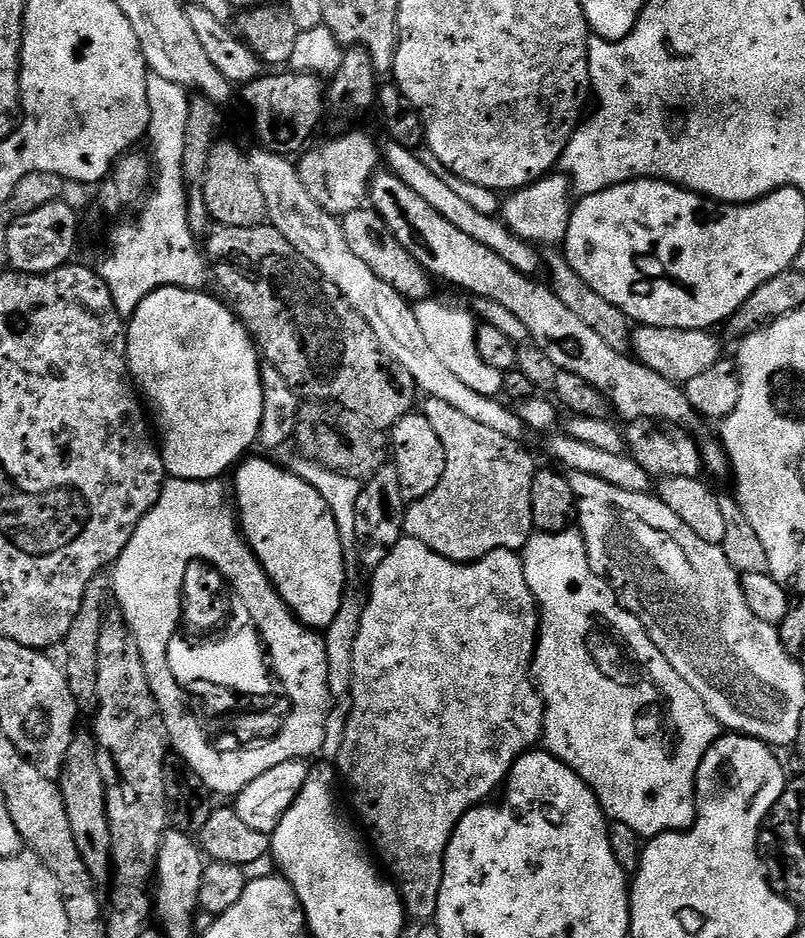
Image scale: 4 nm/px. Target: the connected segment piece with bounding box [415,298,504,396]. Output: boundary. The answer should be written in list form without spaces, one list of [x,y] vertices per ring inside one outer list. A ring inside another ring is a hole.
[[[427,298],[415,305],[418,326],[422,326],[422,334],[426,334],[426,342],[430,342],[430,350],[454,370],[454,374],[466,382],[478,394],[496,396],[503,389],[504,377],[494,366],[490,366],[480,357],[476,345],[476,329],[478,320],[475,320],[464,308],[455,308],[452,304],[443,304],[435,298]]]

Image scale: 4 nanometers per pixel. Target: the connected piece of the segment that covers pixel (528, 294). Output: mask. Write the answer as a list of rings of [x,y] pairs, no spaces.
[[[388,174],[388,177],[377,188],[375,185],[371,189],[370,204],[388,224],[388,229],[406,246],[409,254],[419,261],[425,269],[435,277],[441,276],[442,279],[449,280],[452,284],[458,284],[478,296],[484,296],[483,298],[487,301],[501,303],[509,308],[510,312],[516,314],[526,326],[531,339],[543,345],[544,352],[550,358],[550,362],[554,362],[559,371],[578,374],[578,378],[586,378],[586,382],[590,382],[590,386],[594,386],[608,399],[615,415],[617,412],[624,422],[659,420],[665,424],[688,426],[691,425],[692,419],[697,419],[698,413],[681,385],[674,380],[666,379],[665,376],[654,370],[650,370],[621,349],[610,346],[610,342],[606,342],[606,338],[602,338],[602,334],[592,330],[586,322],[582,322],[582,318],[578,318],[578,314],[574,314],[574,310],[570,310],[570,306],[566,306],[559,300],[547,283],[539,284],[538,281],[532,280],[536,278],[519,272],[510,262],[506,262],[498,254],[494,254],[494,250],[482,246],[482,242],[476,242],[474,238],[470,238],[470,234],[464,234],[462,230],[458,230],[458,226],[446,222],[446,218],[442,218],[442,214],[438,214],[438,210],[431,208],[418,194],[414,194],[414,190],[410,190],[410,186],[406,186],[396,179],[395,175]]]

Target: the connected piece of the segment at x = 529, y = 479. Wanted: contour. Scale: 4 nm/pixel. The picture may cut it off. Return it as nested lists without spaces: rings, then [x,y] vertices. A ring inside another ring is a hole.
[[[433,396],[427,397],[423,402],[425,404],[422,408],[422,415],[426,418],[426,422],[430,422],[430,426],[434,426],[438,438],[442,438],[442,446],[446,450],[446,471],[442,474],[442,482],[438,482],[438,486],[434,486],[434,490],[430,490],[430,494],[426,494],[426,498],[411,501],[407,505],[404,514],[405,533],[416,540],[422,541],[426,546],[430,546],[440,556],[445,556],[448,560],[457,562],[478,560],[481,556],[490,554],[499,548],[519,553],[528,545],[528,539],[532,537],[534,531],[532,522],[532,483],[538,471],[538,464],[532,461],[532,456],[523,448],[523,443],[511,440],[509,436],[498,434],[498,430],[490,430],[490,426],[482,426],[482,422],[474,422],[474,418],[466,418],[466,414],[462,414],[462,410],[454,410],[454,406],[450,406],[450,402],[442,402],[442,398],[434,398]]]

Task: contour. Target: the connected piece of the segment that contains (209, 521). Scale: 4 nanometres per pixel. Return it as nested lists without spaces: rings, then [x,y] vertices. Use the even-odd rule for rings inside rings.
[[[165,479],[164,489],[158,498],[158,502],[138,522],[138,530],[134,530],[134,538],[122,550],[122,554],[116,558],[111,569],[112,591],[115,603],[120,603],[119,611],[128,623],[128,628],[134,634],[138,642],[138,650],[142,654],[142,662],[146,666],[146,678],[150,678],[150,690],[160,707],[162,718],[166,722],[168,739],[175,755],[186,758],[186,762],[206,782],[206,786],[213,794],[220,792],[228,798],[235,797],[247,784],[254,782],[258,774],[266,774],[266,770],[274,770],[274,766],[282,766],[282,762],[291,760],[304,760],[321,751],[323,746],[324,727],[327,724],[332,695],[328,689],[328,659],[326,658],[326,646],[324,637],[319,631],[313,630],[300,623],[296,615],[288,608],[288,603],[276,593],[275,586],[270,582],[266,570],[260,565],[251,545],[242,535],[242,527],[238,519],[237,509],[234,507],[233,497],[220,485],[219,479],[214,480],[173,480]],[[196,556],[212,558],[214,564],[218,564],[232,582],[238,588],[238,600],[240,610],[232,604],[236,612],[240,612],[242,620],[248,624],[246,616],[256,618],[256,628],[266,636],[270,658],[264,658],[268,670],[264,670],[264,676],[272,686],[286,694],[286,698],[292,698],[290,704],[290,720],[286,722],[284,736],[278,738],[272,746],[264,746],[264,750],[240,750],[236,745],[227,745],[225,748],[208,748],[198,724],[194,718],[186,712],[184,696],[190,692],[182,692],[178,688],[180,678],[176,676],[172,662],[170,662],[170,648],[176,638],[188,636],[190,632],[200,630],[204,624],[194,624],[188,618],[186,610],[186,580],[188,572],[192,568],[192,560]]]

